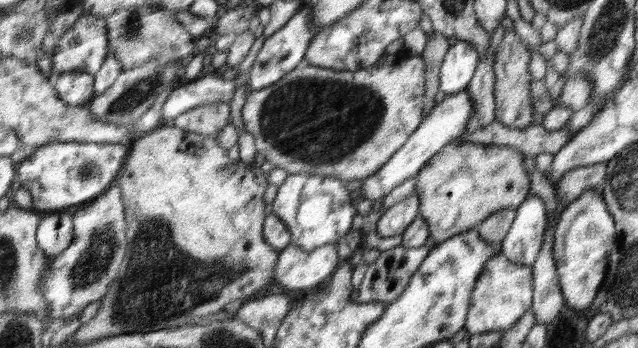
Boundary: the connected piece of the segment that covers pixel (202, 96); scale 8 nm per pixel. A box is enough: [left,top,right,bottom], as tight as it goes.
[162,73,235,123]

